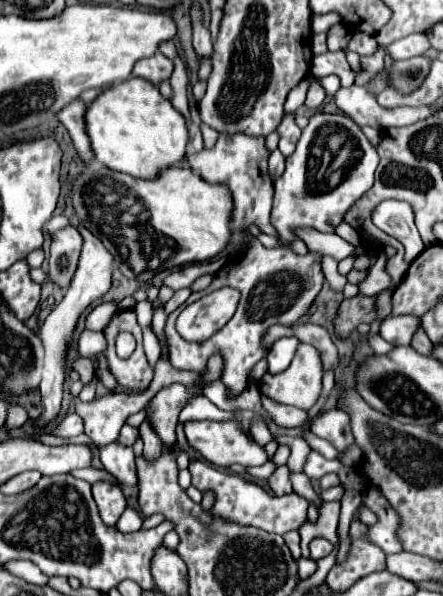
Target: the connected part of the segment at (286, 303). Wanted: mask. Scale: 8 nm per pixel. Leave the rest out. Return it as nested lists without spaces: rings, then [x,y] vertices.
[[[256,237],[248,239],[248,249],[246,253],[228,263],[226,267],[222,267],[212,283],[198,293],[192,293],[186,299],[186,305],[192,303],[194,299],[204,297],[206,291],[216,291],[220,287],[234,287],[240,291],[240,303],[238,309],[234,313],[234,317],[226,323],[226,327],[222,327],[220,331],[216,331],[210,339],[202,341],[202,343],[190,343],[184,341],[176,327],[174,321],[178,317],[178,313],[182,311],[182,307],[178,307],[176,311],[172,311],[166,319],[166,339],[168,339],[168,351],[170,351],[170,363],[176,369],[186,369],[186,371],[202,371],[206,367],[206,361],[210,355],[214,353],[222,353],[224,357],[224,375],[222,375],[222,383],[232,389],[234,395],[240,395],[246,389],[248,383],[248,373],[250,369],[268,355],[268,351],[260,345],[262,335],[266,333],[268,327],[282,323],[282,325],[292,325],[294,321],[298,321],[302,315],[308,313],[314,297],[318,295],[320,287],[324,281],[324,274],[320,264],[320,255],[316,253],[308,253],[304,257],[292,253],[288,247],[274,247],[268,249],[264,247]]]

